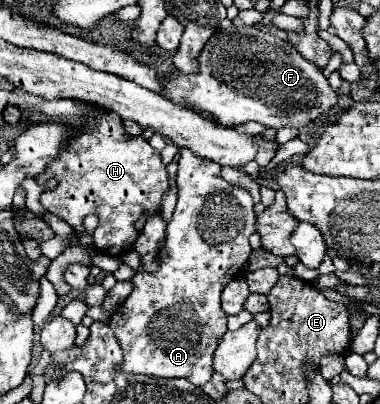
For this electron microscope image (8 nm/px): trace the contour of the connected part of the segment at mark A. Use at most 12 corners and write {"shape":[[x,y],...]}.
{"shape":[[180,150],[160,268],[108,322],[122,372],[214,374],[254,202]]}

